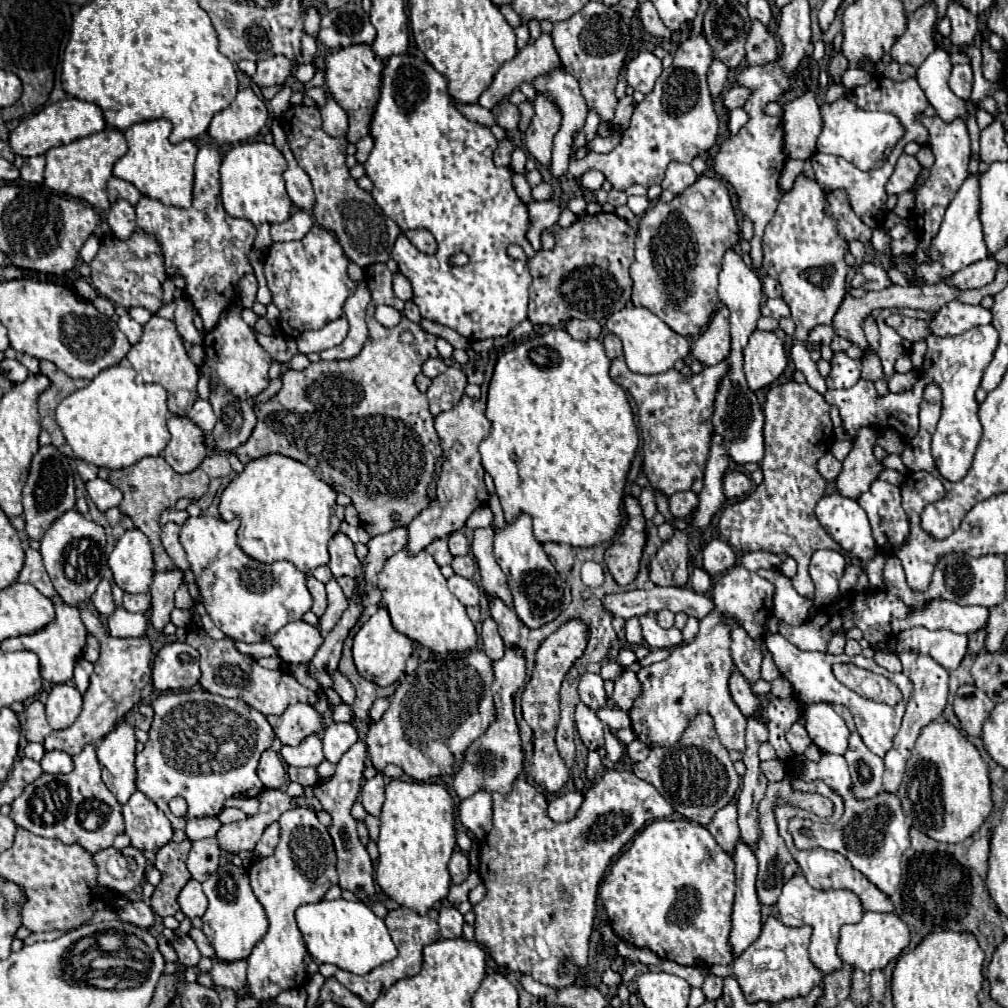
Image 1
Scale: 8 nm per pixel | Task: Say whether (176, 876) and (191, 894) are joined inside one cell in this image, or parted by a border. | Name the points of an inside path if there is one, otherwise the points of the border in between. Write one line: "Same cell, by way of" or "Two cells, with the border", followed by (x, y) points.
Two cells, with the border (180, 911), (180, 906), (177, 902), (179, 894), (185, 887), (185, 884), (192, 879)

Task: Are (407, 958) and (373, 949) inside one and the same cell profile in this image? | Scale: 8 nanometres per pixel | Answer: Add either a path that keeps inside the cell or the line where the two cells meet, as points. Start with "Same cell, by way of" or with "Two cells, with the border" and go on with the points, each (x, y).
Two cells, with the border (362, 975), (397, 957), (398, 950), (396, 944), (391, 940), (391, 935), (385, 924)

